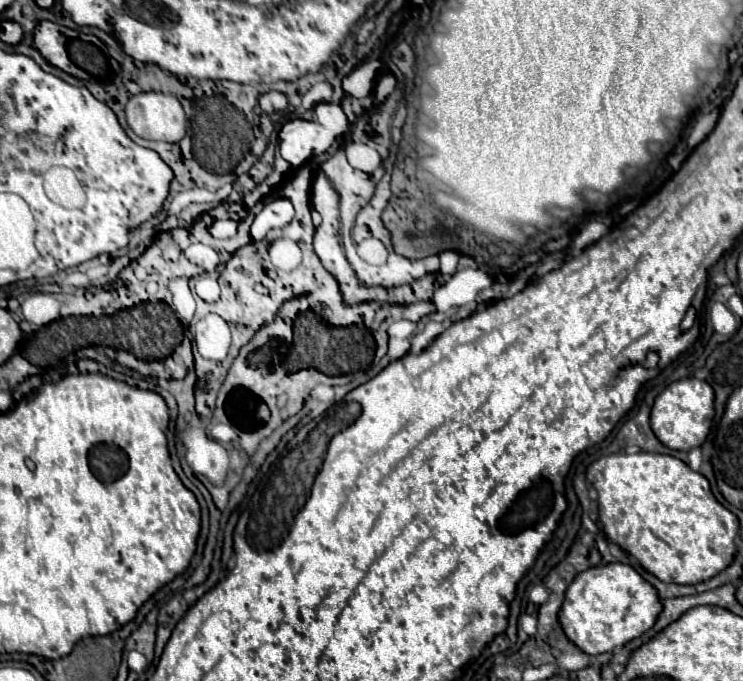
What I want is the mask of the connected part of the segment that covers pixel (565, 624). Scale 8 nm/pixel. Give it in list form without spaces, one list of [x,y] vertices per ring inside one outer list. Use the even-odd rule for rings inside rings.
[[[610,563],[582,571],[566,591],[566,601],[560,609],[560,625],[564,633],[584,653],[610,653],[616,647],[646,633],[662,613],[658,591],[630,565]]]

